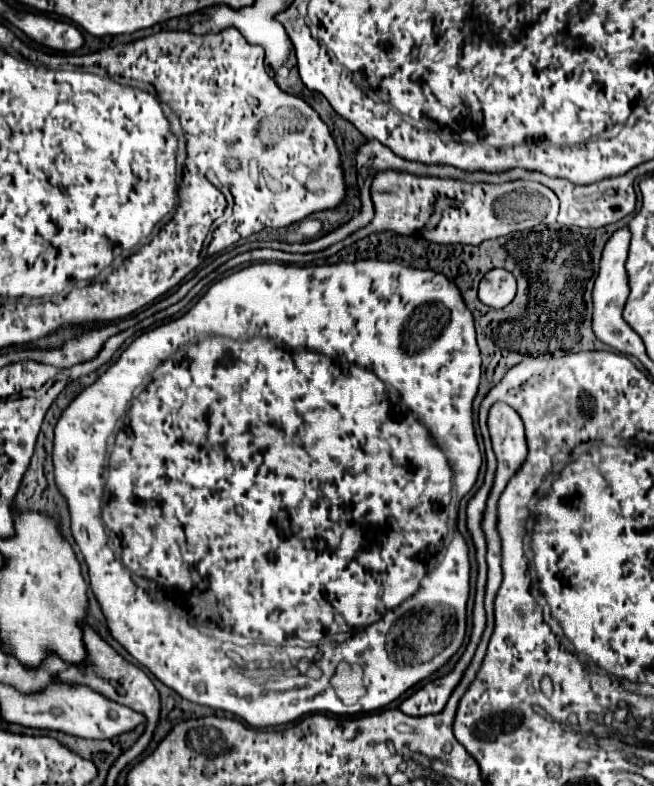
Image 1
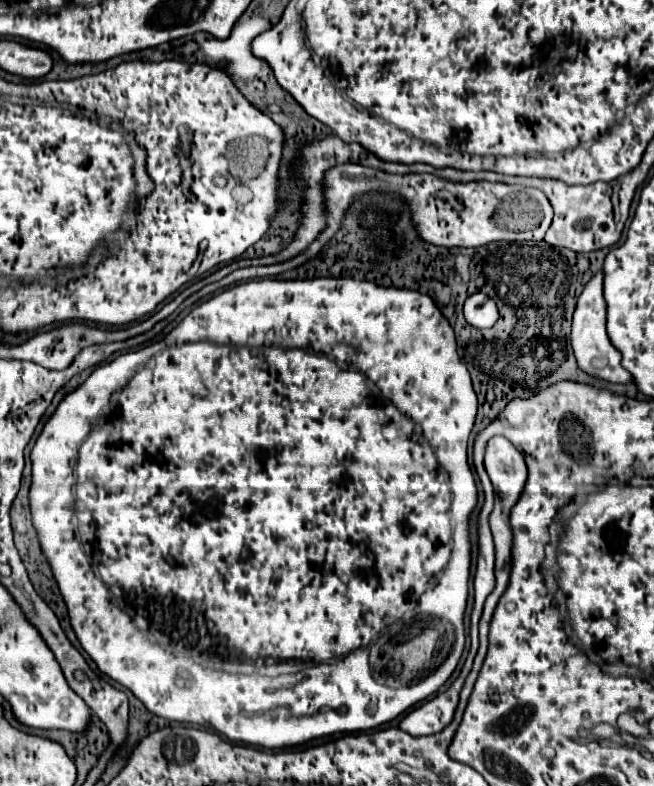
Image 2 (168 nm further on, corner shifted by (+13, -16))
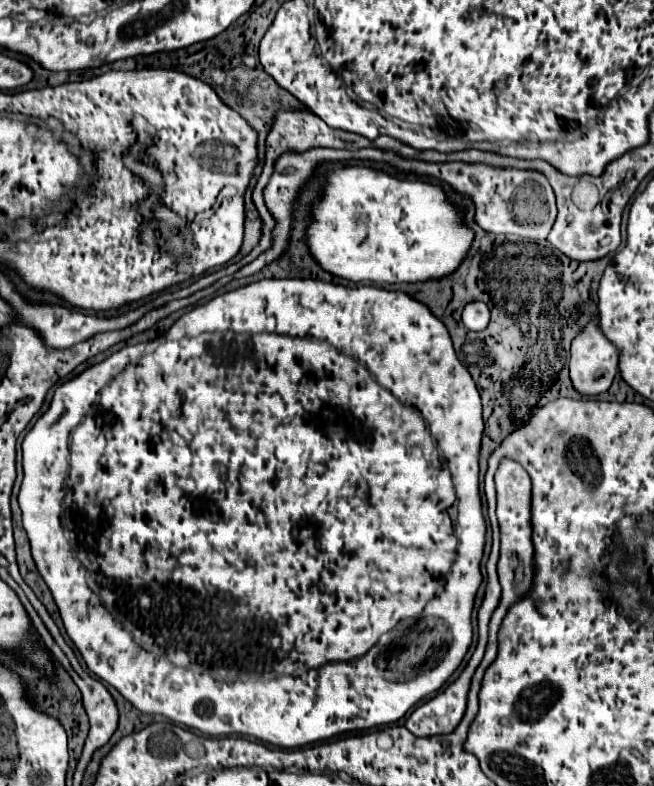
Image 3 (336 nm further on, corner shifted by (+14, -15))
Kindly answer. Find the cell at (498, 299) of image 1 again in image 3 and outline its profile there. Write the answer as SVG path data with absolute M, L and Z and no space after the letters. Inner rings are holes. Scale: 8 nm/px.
M480 301L468 303L468 305L464 307L462 321L464 321L464 325L466 325L470 331L482 331L482 329L488 327L488 323L490 323L488 305L486 305L486 303L480 303Z

